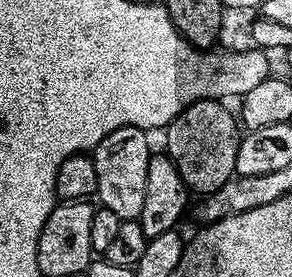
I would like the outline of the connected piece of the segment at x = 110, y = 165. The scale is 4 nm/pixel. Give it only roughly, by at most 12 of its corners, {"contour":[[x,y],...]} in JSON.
{"contour":[[140,127],[91,152],[99,206],[139,219],[153,148]]}

